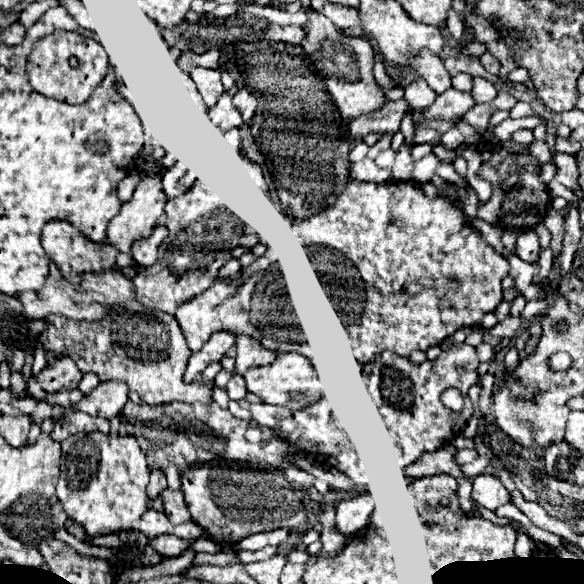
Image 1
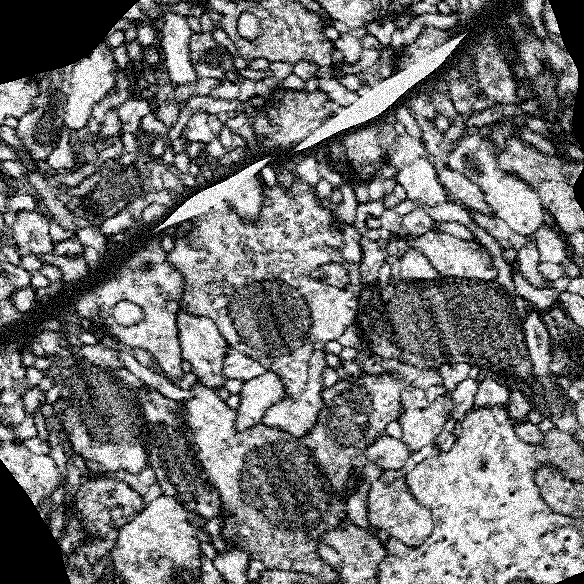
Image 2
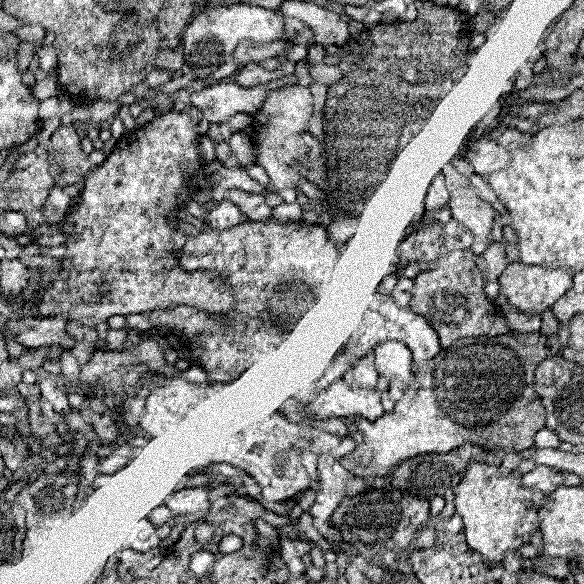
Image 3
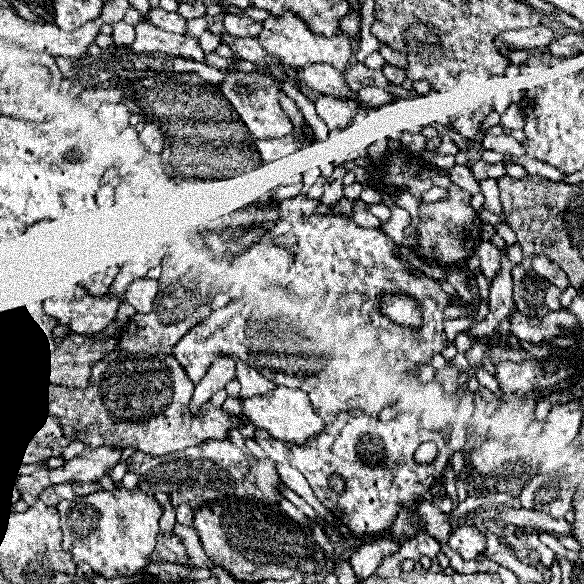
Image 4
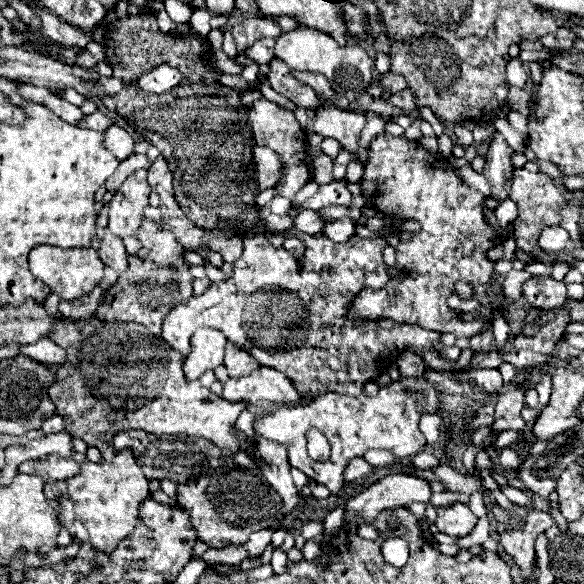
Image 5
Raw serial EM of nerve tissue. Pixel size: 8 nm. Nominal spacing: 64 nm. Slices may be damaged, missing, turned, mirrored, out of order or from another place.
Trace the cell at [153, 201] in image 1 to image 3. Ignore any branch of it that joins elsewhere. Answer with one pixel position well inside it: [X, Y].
[466, 206]

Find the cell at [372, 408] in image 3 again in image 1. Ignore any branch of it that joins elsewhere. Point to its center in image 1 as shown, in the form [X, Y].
[287, 382]

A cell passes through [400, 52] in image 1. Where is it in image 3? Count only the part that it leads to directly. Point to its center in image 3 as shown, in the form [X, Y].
[210, 37]

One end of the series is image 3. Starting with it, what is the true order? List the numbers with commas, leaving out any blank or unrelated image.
3, 5, 2, 4, 1

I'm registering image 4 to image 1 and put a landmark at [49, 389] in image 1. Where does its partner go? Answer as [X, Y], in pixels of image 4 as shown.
[35, 461]

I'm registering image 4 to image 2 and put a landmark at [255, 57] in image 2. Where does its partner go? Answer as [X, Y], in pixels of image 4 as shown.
[520, 250]

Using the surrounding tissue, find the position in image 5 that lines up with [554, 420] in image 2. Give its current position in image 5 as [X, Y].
[78, 90]

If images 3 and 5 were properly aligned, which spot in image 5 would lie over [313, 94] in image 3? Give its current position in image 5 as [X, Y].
[253, 109]

